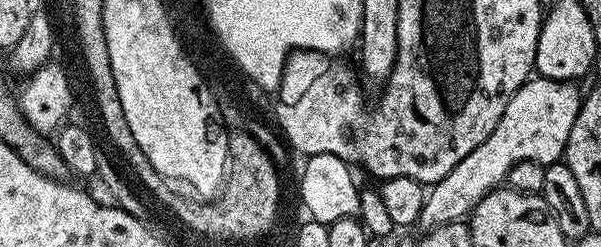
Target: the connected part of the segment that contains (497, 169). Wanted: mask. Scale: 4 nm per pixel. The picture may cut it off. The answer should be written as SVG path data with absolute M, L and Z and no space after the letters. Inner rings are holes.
M532 77L505 104L497 128L449 176L434 183L426 191L423 211L419 222L424 227L444 226L446 222L458 222L475 213L477 204L485 200L490 190L500 189L507 181L507 174L517 164L535 162L538 166L548 167L564 157L569 132L573 120L577 120L579 108L583 105L584 95L579 94L575 82L558 82L552 78Z

